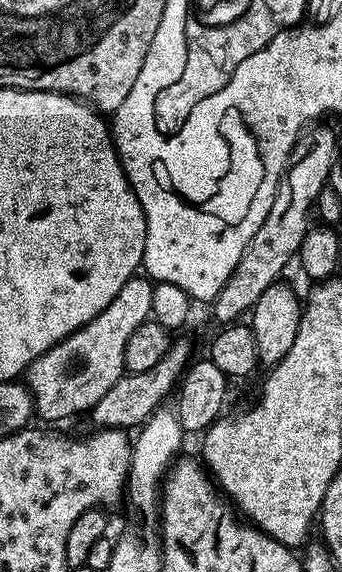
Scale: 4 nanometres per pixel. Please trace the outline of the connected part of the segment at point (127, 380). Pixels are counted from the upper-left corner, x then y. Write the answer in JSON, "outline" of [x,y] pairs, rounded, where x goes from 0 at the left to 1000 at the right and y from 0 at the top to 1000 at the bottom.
{"outline":[[[515,589],[503,596],[494,615],[482,615],[482,622],[453,642],[398,654],[363,652],[357,661],[342,663],[330,678],[319,678],[319,685],[307,685],[307,692],[295,692],[295,699],[284,699],[284,706],[266,712],[260,729],[269,740],[263,743],[292,752],[365,753],[415,745],[456,717],[485,705],[477,701],[497,689],[503,694],[561,631],[556,594]]]}

